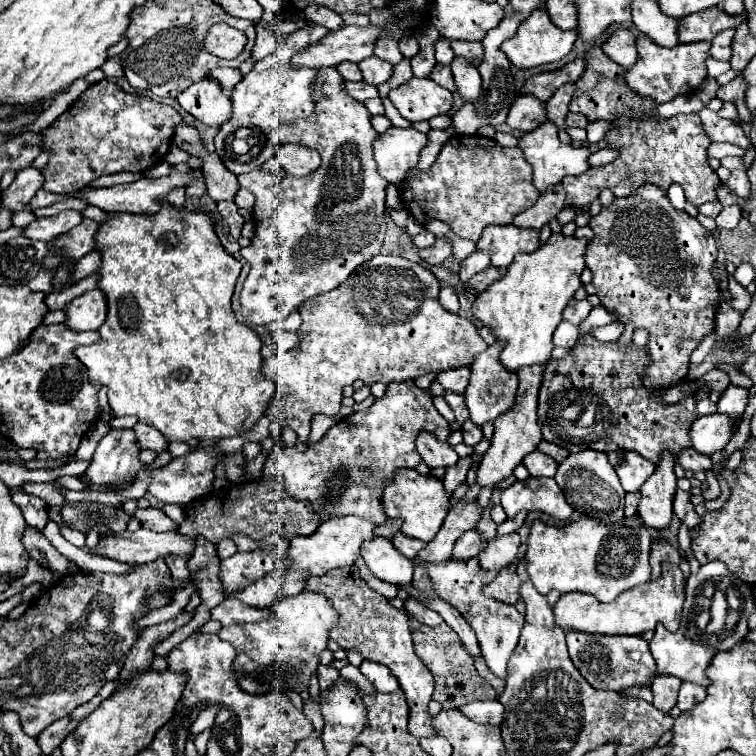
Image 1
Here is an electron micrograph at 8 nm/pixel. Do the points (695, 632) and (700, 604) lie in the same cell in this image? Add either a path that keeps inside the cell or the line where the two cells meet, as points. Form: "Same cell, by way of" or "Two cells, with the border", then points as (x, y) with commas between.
Same cell, by way of (692, 629)

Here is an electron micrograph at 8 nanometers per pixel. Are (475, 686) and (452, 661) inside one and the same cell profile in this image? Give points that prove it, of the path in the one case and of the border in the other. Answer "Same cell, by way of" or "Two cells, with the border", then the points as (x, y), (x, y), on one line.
Same cell, by way of (465, 670)

